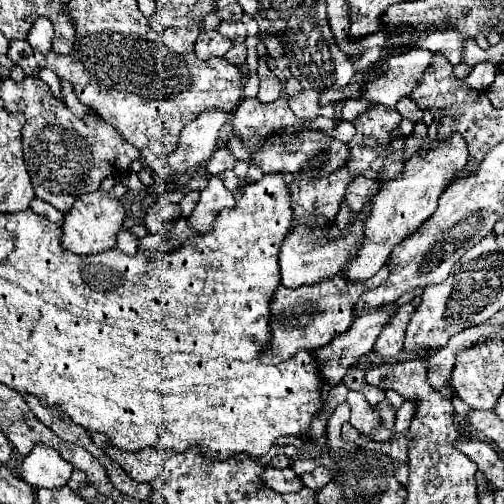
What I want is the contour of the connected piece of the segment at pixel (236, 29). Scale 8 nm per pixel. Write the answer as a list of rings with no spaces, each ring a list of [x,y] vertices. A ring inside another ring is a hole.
[[[222,21],[218,27],[218,33],[232,39],[234,43],[244,43],[246,39],[246,27],[240,21]]]

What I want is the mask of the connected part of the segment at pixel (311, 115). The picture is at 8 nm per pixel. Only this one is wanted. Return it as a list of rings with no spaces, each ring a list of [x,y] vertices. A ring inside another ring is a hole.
[[[302,89],[298,95],[288,99],[288,105],[292,109],[292,113],[300,119],[300,121],[310,121],[316,119],[316,115],[320,115],[320,91],[316,89]]]

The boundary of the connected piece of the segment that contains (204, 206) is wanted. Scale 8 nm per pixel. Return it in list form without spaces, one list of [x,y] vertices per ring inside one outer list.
[[[214,175],[208,179],[208,185],[200,191],[200,199],[188,221],[198,233],[206,233],[210,231],[210,225],[214,223],[220,209],[230,209],[234,205],[236,205],[234,195],[224,187],[222,177]]]

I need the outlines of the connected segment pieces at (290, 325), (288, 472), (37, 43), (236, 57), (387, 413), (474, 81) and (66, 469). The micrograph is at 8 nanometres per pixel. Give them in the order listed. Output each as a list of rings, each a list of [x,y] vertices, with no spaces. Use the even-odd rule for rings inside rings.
[[[342,273],[334,275],[332,279],[326,279],[324,283],[316,283],[310,287],[298,287],[292,291],[288,291],[286,287],[276,289],[276,299],[272,299],[272,347],[268,347],[268,351],[264,353],[264,359],[270,359],[272,363],[288,361],[300,349],[320,349],[322,345],[328,345],[338,335],[346,333],[356,319],[356,303],[362,291],[364,291],[364,281],[352,283],[344,279]]]
[[[274,467],[264,469],[264,483],[268,483],[268,487],[280,493],[298,493],[300,487],[304,487],[302,479],[292,469],[274,469]]]
[[[38,17],[34,21],[34,25],[30,27],[26,41],[38,51],[38,53],[48,53],[52,49],[52,39],[54,39],[54,31],[52,31],[52,23],[46,17]]]
[[[234,45],[226,55],[224,59],[236,67],[242,67],[246,63],[246,45]]]
[[[385,399],[382,403],[379,403],[376,407],[374,407],[375,411],[380,415],[380,419],[382,419],[382,423],[387,429],[390,429],[392,433],[394,433],[394,422],[396,418],[396,412],[394,411],[391,403]]]
[[[478,63],[472,67],[472,73],[464,79],[468,83],[468,87],[480,89],[480,87],[488,87],[494,81],[494,65],[492,63]]]
[[[38,443],[22,463],[22,479],[34,487],[62,487],[70,479],[72,471],[74,465],[44,443]]]

